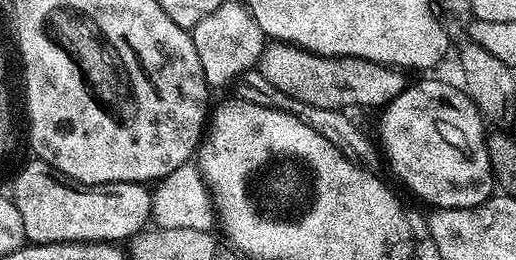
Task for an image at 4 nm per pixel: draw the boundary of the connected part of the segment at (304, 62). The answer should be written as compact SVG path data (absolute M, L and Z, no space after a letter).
M277 40L263 50L257 69L262 70L261 77L270 82L272 88L280 88L280 92L292 96L292 100L304 100L304 104L312 104L312 108L343 112L349 111L349 106L385 107L408 85L407 75L397 68L380 66L363 58L326 58Z

